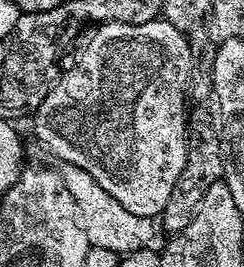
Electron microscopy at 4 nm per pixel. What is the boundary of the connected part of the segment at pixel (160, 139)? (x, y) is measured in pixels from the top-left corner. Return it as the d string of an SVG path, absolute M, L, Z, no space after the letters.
M163 18L152 20L151 22L143 22L142 24L103 24L96 29L97 32L85 45L81 48L81 53L77 56L73 68L69 68L60 73L53 89L47 94L47 98L37 107L37 111L32 113L33 132L37 135L37 140L50 152L53 156L58 156L61 164L70 164L71 166L79 166L79 170L87 170L87 174L91 174L91 178L95 178L95 182L99 182L99 186L103 186L103 190L107 190L107 194L111 194L111 198L115 198L115 202L121 203L126 210L131 210L131 214L143 214L154 218L160 217L161 212L167 206L167 198L171 198L171 190L175 190L175 182L179 182L179 174L183 174L183 166L187 162L187 150L189 149L189 134L187 131L187 121L185 119L185 98L189 90L189 79L191 78L191 70L193 69L193 59L191 58L191 50L189 49L188 35L179 30L175 30L175 26L171 26L171 22L167 22Z

